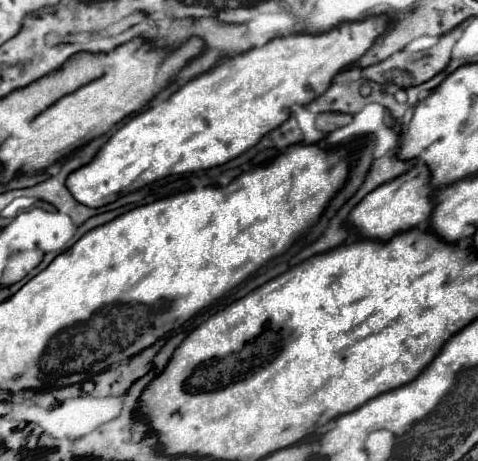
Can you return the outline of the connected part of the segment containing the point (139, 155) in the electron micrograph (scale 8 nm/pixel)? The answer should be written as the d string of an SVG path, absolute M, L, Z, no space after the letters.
M371 16L361 22L345 22L333 28L331 32L323 32L323 34L313 34L313 36L295 34L295 36L275 38L261 48L253 48L231 60L221 62L209 72L189 80L167 100L147 108L145 112L125 122L99 148L99 152L87 166L81 166L79 170L73 170L67 176L67 190L71 190L71 196L79 204L89 208L101 208L165 176L207 170L237 158L239 154L255 146L267 132L281 126L289 118L291 106L309 104L311 98L323 94L323 90L331 86L333 76L355 64L357 58L361 58L371 48L371 44L385 32L385 28L387 28L385 16Z

